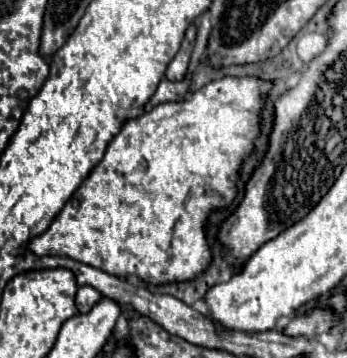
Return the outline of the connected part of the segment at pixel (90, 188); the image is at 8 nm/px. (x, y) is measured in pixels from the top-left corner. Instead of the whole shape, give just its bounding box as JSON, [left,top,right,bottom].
[30,77,272,285]

